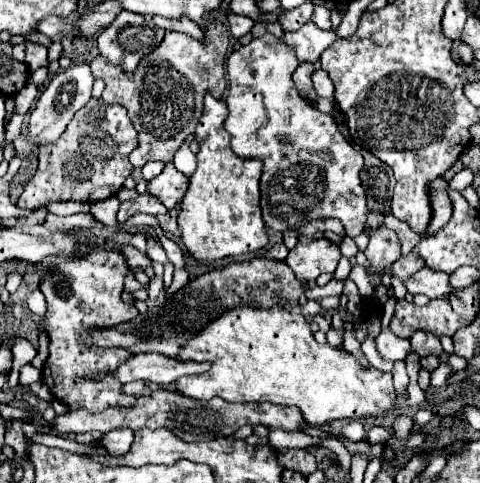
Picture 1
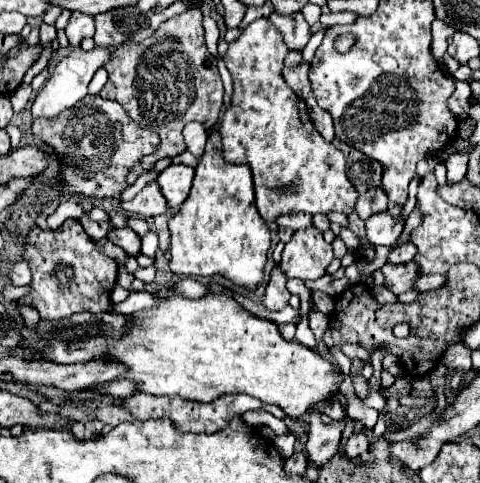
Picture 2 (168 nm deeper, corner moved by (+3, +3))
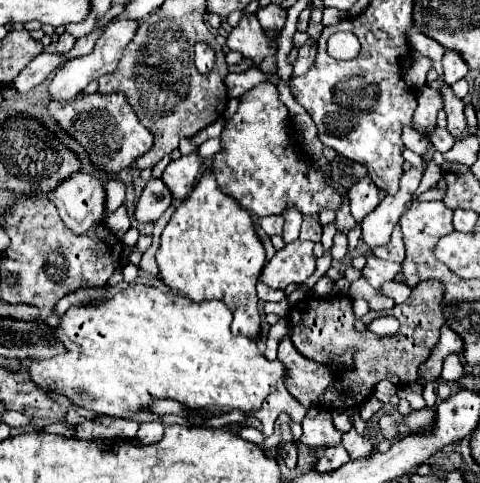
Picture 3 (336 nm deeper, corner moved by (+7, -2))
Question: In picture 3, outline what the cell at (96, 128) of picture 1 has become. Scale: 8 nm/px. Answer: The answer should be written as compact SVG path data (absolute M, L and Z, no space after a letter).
M121 93L81 95L65 105L53 101L47 105L47 111L55 119L55 123L87 151L91 165L109 175L117 175L129 169L137 161L137 157L147 153L153 145L153 133L139 123L133 107Z

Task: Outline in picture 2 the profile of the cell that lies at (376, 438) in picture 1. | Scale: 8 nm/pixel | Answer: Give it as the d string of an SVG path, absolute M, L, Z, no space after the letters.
M359 432L359 434L351 434L345 442L345 448L343 448L343 456L347 460L355 460L359 458L363 452L367 452L369 448L369 438L365 432Z

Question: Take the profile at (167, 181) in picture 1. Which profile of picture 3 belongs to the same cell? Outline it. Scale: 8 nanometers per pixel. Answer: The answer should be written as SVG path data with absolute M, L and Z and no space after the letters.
M191 153L187 157L171 161L161 179L169 187L173 199L183 201L195 187L199 175L201 175L201 159L197 157L197 153Z

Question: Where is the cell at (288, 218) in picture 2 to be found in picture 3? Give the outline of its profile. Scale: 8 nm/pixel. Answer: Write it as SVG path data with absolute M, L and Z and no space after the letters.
M271 215L271 217L261 217L259 225L263 227L263 231L271 237L271 235L279 235L283 231L283 223L285 219L281 215Z

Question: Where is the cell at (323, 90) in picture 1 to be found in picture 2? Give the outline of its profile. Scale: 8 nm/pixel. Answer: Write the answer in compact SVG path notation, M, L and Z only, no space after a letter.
M301 60L301 64L295 68L283 68L285 82L299 98L307 98L311 92L311 82L307 76L309 76L309 64L305 60Z

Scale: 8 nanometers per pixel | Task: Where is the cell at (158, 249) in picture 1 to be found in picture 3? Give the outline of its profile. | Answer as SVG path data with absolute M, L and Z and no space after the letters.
M121 205L113 215L109 215L105 221L105 226L122 241L123 236L131 227L129 215L127 215L127 207Z

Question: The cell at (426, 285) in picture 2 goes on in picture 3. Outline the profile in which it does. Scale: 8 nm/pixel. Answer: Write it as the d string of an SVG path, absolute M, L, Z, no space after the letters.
M391 281L391 283L383 285L381 291L383 291L387 297L395 299L395 303L405 303L405 301L409 299L409 295L411 295L413 289L411 289L409 285L405 285L403 281Z

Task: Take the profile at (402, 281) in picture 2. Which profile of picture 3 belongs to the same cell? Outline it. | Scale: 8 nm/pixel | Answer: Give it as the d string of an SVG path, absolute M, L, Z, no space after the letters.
M367 257L367 265L363 269L363 277L375 287L381 289L383 283L393 281L397 277L397 273L401 273L401 263L391 263L391 261L383 261L377 257Z

